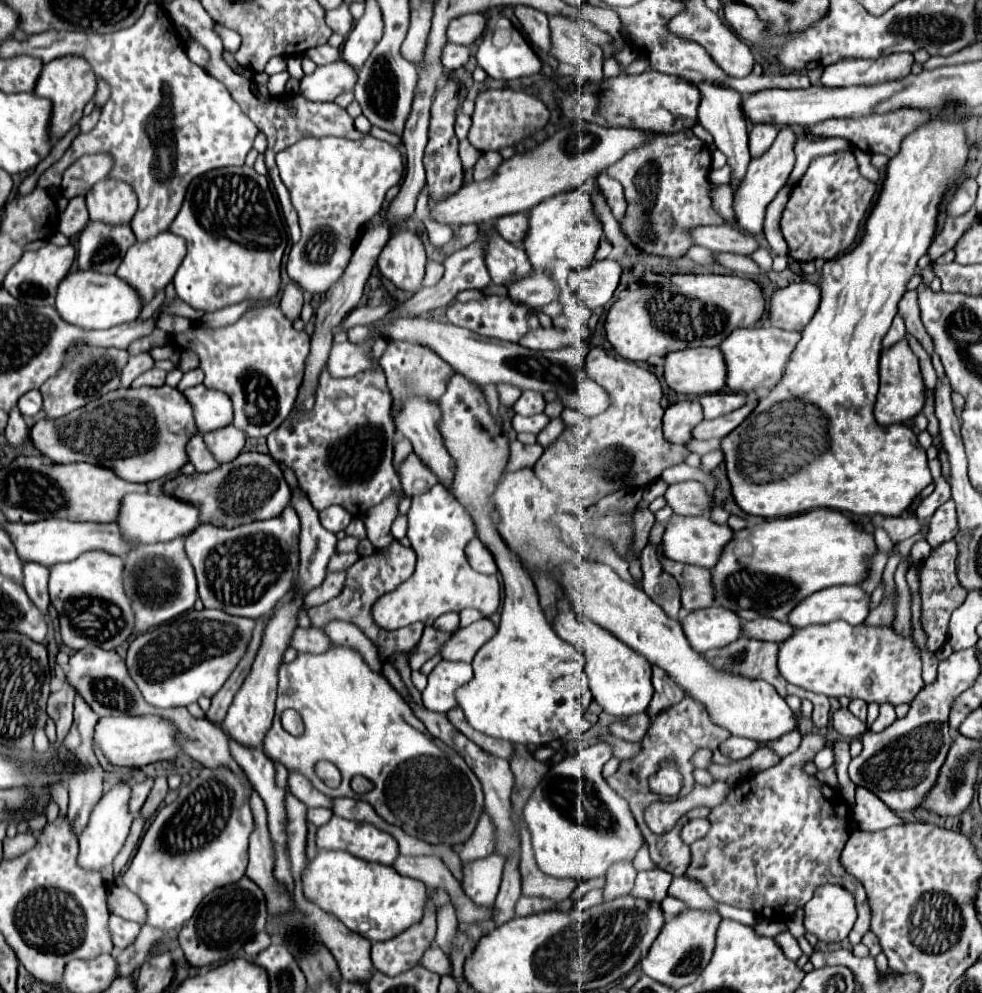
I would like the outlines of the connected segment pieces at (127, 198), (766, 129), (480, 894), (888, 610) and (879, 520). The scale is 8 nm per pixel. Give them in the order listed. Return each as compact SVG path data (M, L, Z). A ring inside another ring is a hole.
M100 180L86 194L90 222L104 222L110 226L130 224L136 214L138 200L126 182Z
M754 124L752 132L750 132L750 154L756 158L760 154L764 154L768 150L768 146L772 146L772 140L776 138L778 130L776 126L770 124Z
M492 854L474 862L462 862L462 888L478 906L492 906L500 888L504 858Z
M894 594L886 600L882 600L882 604L870 612L870 616L864 620L864 624L868 626L888 626L894 620Z
M902 514L900 518L884 518L884 516L872 516L872 524L876 528L884 528L890 536L890 540L894 544L914 536L920 532L922 528L922 522L914 516L908 516L908 514Z

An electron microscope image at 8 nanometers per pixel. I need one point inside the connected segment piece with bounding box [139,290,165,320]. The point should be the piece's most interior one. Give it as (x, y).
(149, 309)

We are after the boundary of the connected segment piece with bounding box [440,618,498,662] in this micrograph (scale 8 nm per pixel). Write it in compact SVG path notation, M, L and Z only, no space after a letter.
M482 618L462 630L456 630L452 638L446 642L446 646L440 650L444 660L462 660L472 662L476 652L496 634L496 626L492 620Z

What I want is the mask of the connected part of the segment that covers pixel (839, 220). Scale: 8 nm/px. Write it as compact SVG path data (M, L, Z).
M852 150L814 158L806 174L792 188L780 220L780 230L788 244L790 258L796 262L812 262L816 258L832 260L846 252L854 244L860 224L872 208L874 194L876 184L860 174Z

